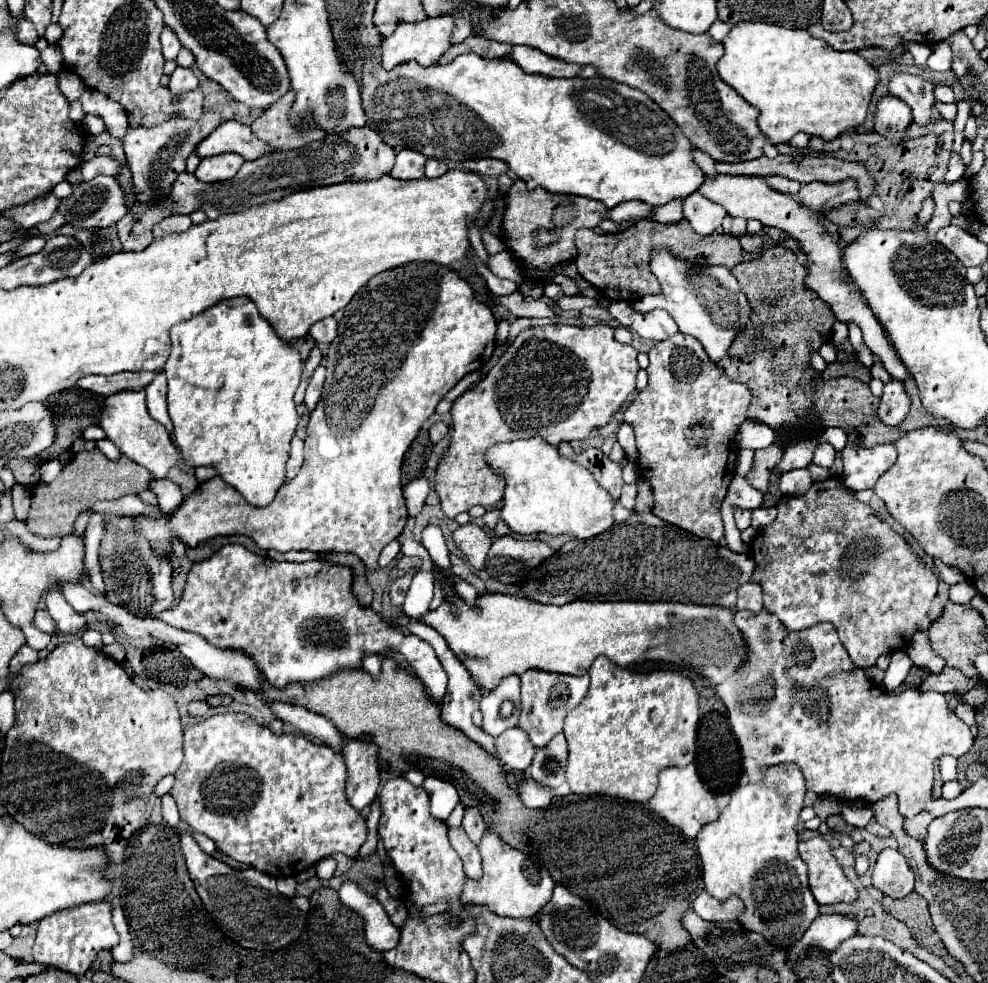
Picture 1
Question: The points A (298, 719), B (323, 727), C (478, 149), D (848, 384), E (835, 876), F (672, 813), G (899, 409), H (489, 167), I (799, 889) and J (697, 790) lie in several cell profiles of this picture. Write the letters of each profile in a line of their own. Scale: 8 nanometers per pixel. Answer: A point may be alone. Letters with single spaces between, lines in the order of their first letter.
A B
C
D
E
F J
G
H
I

